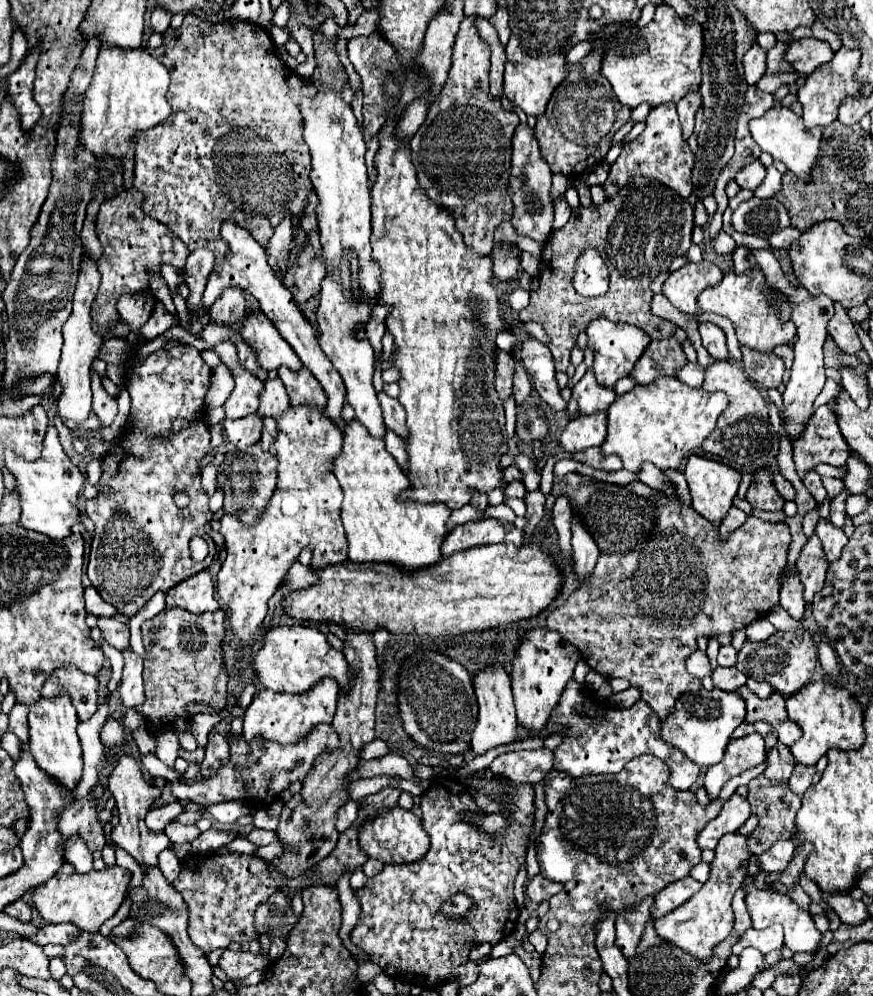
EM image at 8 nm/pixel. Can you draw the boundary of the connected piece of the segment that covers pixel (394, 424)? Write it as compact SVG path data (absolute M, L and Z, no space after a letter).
M385 392L379 394L379 402L381 402L381 408L383 408L383 418L385 418L385 426L389 430L393 430L397 436L401 438L407 438L407 426L405 426L405 410L403 406L399 404L399 400L395 398L389 398Z

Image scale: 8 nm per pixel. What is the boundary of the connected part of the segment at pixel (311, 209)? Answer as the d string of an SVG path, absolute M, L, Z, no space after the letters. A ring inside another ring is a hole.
M311 192L311 194L309 194L309 204L307 204L305 214L303 214L303 218L301 218L301 228L303 228L305 234L311 234L313 230L317 230L317 212L315 212L317 202L319 202L319 200L317 200L317 194Z

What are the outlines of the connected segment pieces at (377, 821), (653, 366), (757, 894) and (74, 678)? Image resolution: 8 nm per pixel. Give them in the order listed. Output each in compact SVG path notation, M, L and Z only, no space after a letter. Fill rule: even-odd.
M395 806L381 810L381 814L361 824L359 846L367 856L379 858L385 864L401 864L401 862L413 862L419 856L423 856L423 852L427 852L429 838L421 826L421 820L411 810L403 810L401 806Z
M675 338L667 340L653 340L647 350L643 352L643 358L635 364L635 370L631 376L637 380L637 384L649 384L659 376L671 376L677 368L685 366L687 358L681 350L681 344Z
M747 876L743 882L745 890L745 904L749 910L749 916L753 920L753 928L763 930L771 924L781 924L785 930L785 946L793 952L813 952L821 940L821 932L815 928L813 918L809 912L801 910L789 896L781 896L775 888L757 888L755 878Z
M61 666L57 668L51 678L45 682L43 686L43 696L51 696L47 694L47 686L51 686L51 682L55 686L63 686L69 694L71 694L71 700L75 702L75 708L77 708L77 714L79 714L79 720L89 720L95 710L97 710L97 702L99 702L99 696L97 696L97 688L99 688L99 682L95 676L91 674L83 674L79 668L75 666Z

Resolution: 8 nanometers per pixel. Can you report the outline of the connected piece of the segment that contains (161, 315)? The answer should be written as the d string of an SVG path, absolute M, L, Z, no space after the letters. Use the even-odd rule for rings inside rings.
M157 300L155 308L153 308L153 314L151 314L149 320L141 326L139 332L141 332L143 336L147 336L149 340L153 340L153 338L161 336L165 330L169 330L171 326L175 326L177 322L179 322L179 318L173 316L173 314L169 314L169 312L163 312L163 304L161 304L161 300Z

